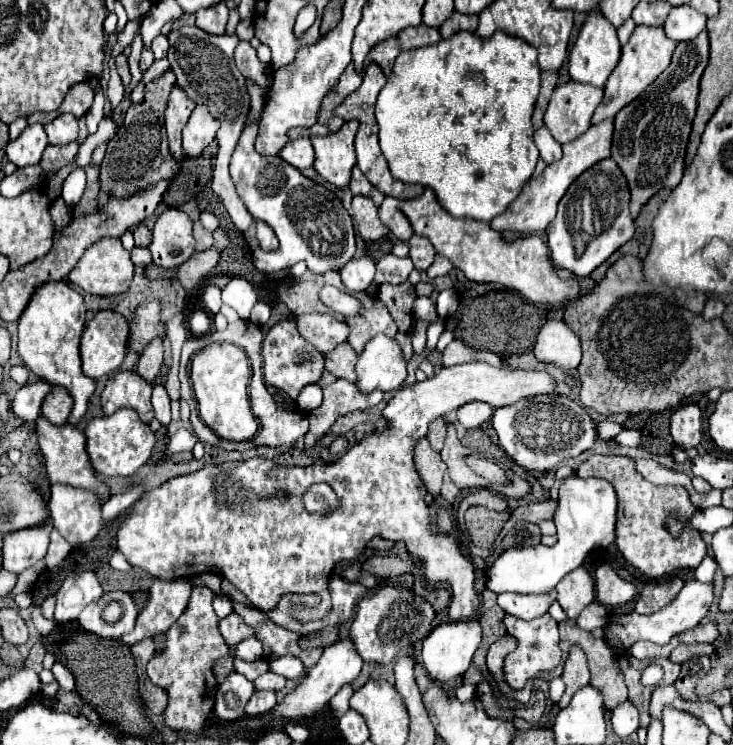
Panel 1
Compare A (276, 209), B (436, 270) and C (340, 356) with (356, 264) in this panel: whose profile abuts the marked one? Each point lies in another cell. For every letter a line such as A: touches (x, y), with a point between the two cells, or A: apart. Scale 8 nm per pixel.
A: touches (346, 262)
B: apart
C: apart

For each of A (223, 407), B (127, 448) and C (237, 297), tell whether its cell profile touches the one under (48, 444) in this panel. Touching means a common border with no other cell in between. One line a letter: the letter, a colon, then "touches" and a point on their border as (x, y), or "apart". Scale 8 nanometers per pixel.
A: apart
B: touches (88, 456)
C: apart

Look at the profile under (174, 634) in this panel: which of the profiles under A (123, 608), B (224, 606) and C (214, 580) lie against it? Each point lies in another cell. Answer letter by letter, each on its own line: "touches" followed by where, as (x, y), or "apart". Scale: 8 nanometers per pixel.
A: apart
B: touches (213, 608)
C: touches (206, 587)

